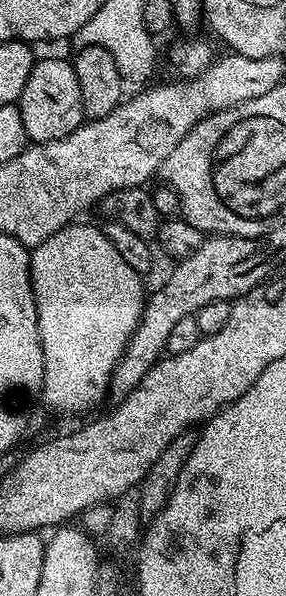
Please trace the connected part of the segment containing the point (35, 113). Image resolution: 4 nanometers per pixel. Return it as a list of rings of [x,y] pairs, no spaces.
[[[69,58],[42,59],[35,62],[32,73],[24,85],[24,93],[16,106],[24,121],[27,140],[31,144],[60,141],[81,127],[84,122],[80,101],[80,81],[76,81],[76,69]]]

